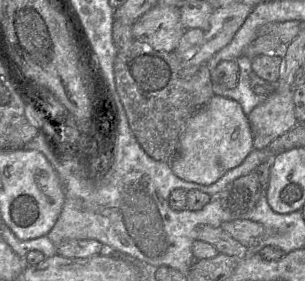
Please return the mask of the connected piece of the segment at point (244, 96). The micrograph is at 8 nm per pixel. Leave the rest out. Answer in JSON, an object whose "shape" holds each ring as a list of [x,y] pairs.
{"shape":[[[242,55],[235,61],[239,67],[239,78],[235,89],[226,89],[220,85],[213,83],[213,76],[211,74],[212,88],[215,95],[226,97],[238,102],[243,112],[248,116],[250,112],[262,103],[267,96],[255,95],[250,87],[250,74],[252,72],[251,60],[249,57]]]}

